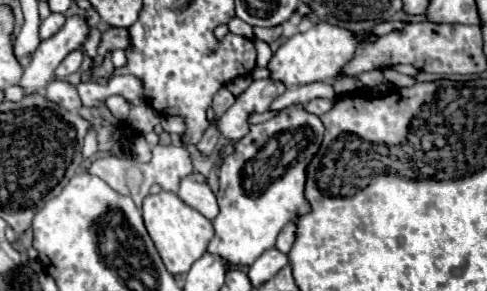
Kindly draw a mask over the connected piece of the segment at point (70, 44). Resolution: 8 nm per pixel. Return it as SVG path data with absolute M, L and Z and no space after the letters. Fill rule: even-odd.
M71 17L53 37L41 41L19 81L23 93L31 95L45 89L47 83L53 81L53 71L67 57L67 53L79 49L85 43L87 31L89 25L85 23L85 19Z

